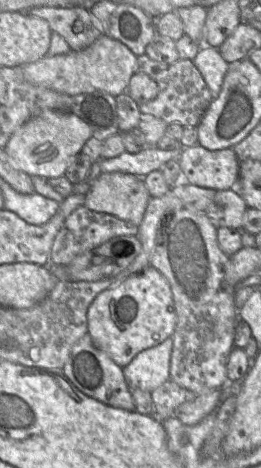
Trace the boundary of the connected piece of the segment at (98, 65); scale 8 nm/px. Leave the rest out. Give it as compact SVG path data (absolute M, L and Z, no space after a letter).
M107 35L100 36L81 51L62 55L46 55L22 66L27 81L67 95L102 91L114 97L127 92L129 82L137 72L137 56L122 42Z

